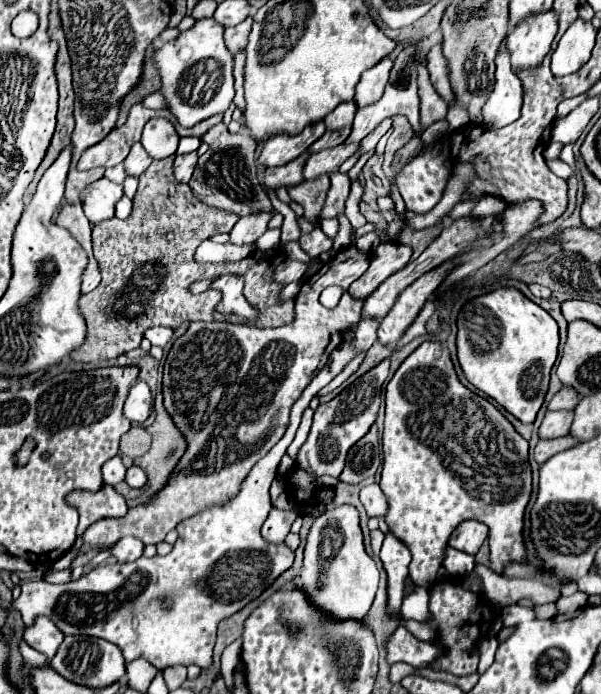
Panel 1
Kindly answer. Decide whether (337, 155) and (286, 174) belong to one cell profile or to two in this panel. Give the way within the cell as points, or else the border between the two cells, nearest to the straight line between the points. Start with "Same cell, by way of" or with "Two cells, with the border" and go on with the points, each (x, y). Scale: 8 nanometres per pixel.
Two cells, with the border (304, 180), (303, 171), (305, 168), (305, 163), (306, 160), (309, 160), (309, 157), (312, 154)

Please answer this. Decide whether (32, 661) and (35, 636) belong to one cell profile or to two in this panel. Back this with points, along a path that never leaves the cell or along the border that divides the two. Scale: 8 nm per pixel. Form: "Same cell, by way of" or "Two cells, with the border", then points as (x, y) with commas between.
Two cells, with the border (24, 640), (25, 643), (28, 643), (35, 651), (38, 651), (39, 653), (45, 655), (45, 657), (49, 661)

